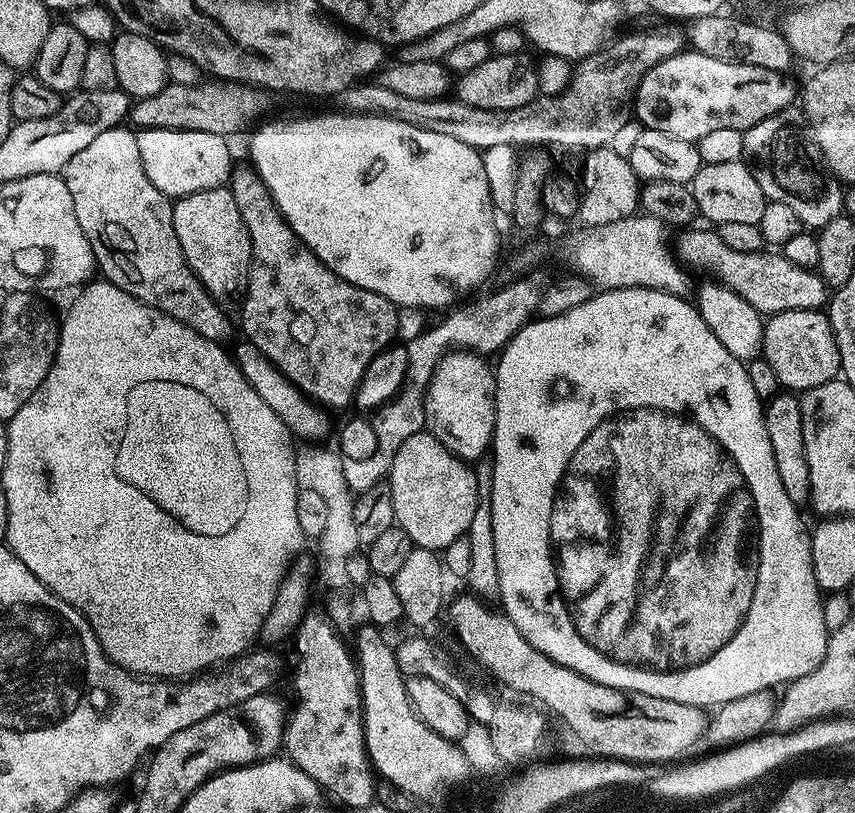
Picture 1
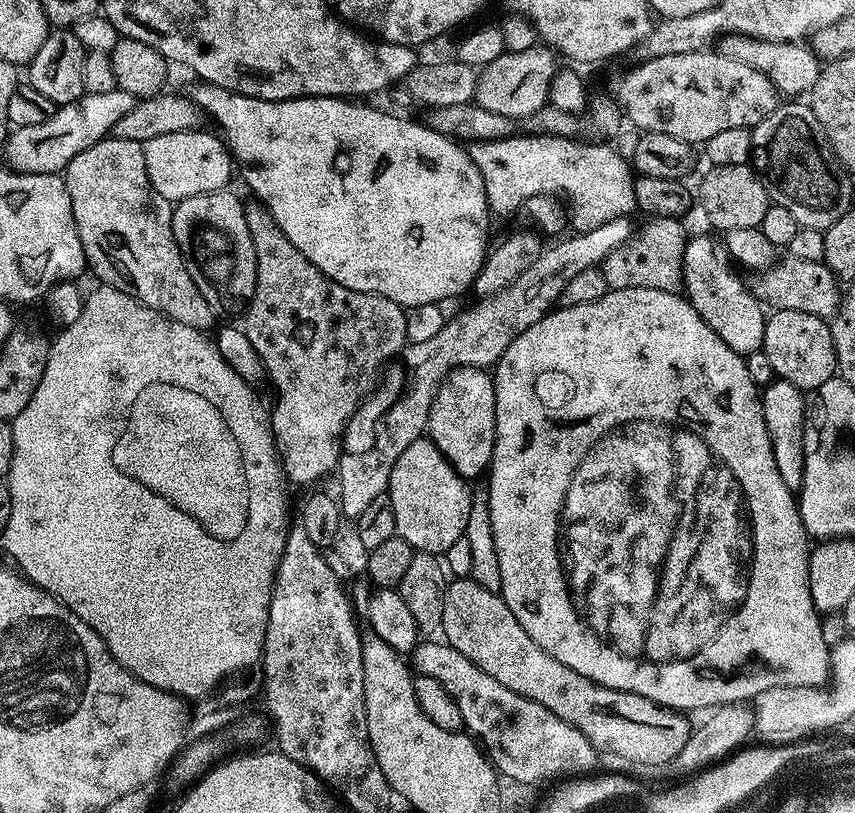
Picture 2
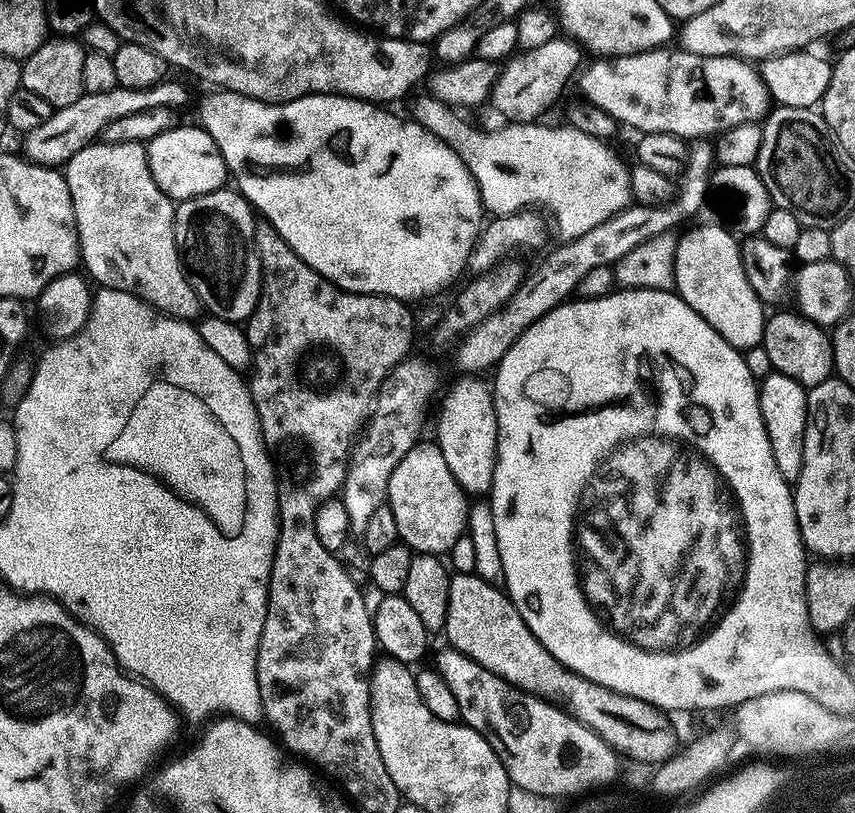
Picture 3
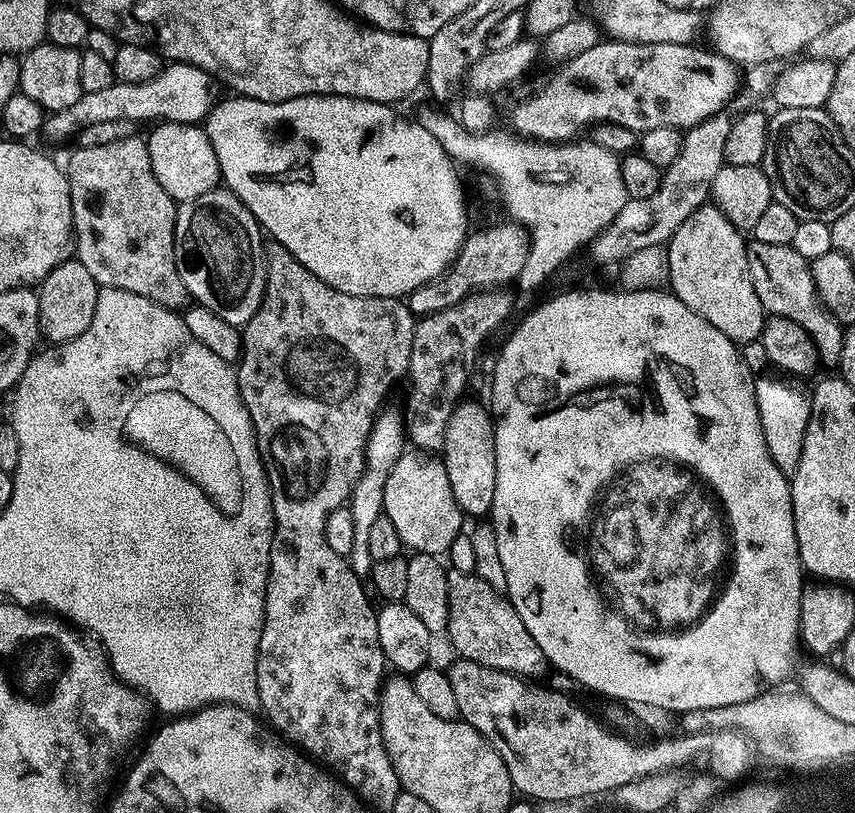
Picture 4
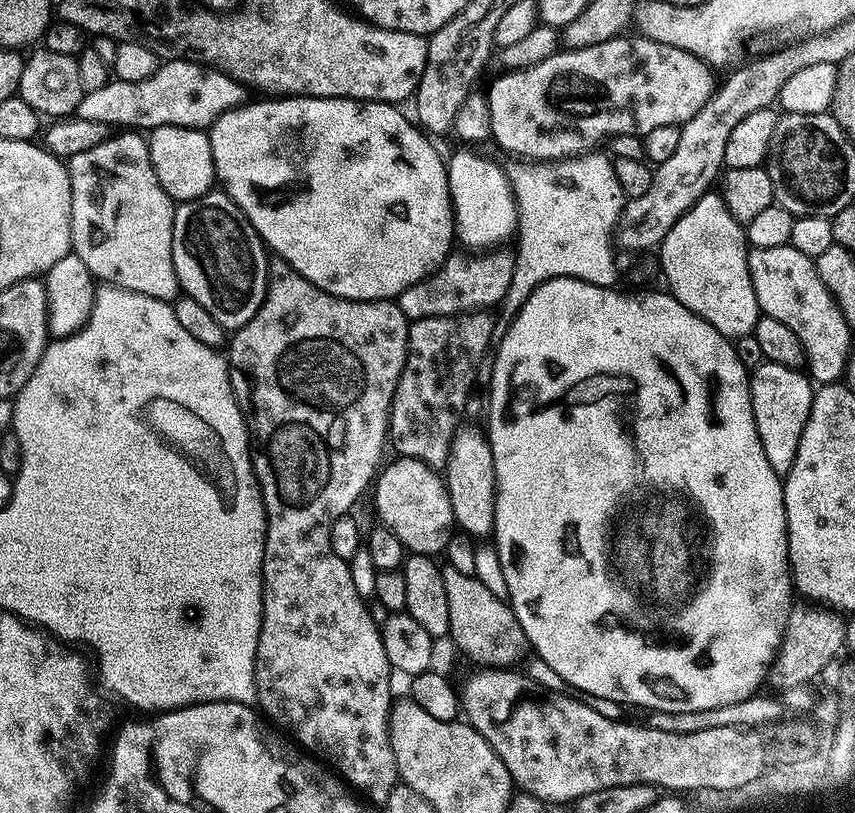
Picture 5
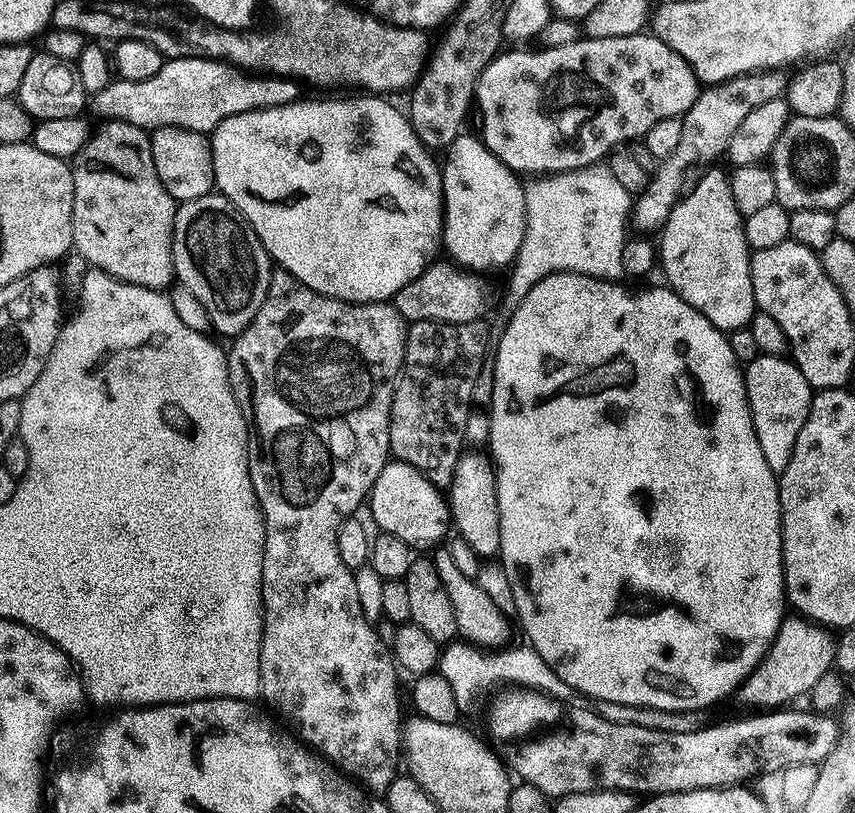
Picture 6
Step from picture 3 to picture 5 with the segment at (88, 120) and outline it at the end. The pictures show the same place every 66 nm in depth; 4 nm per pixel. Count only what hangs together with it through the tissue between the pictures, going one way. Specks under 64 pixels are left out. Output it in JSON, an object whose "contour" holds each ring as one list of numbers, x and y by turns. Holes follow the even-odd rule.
{"contour":[[169,60,142,82,122,82,112,78,102,90,84,94,75,115,90,122,119,126,124,130,151,130,158,126,186,126,207,129,224,112,245,103,245,85,239,84,225,72,218,72,191,60]]}

